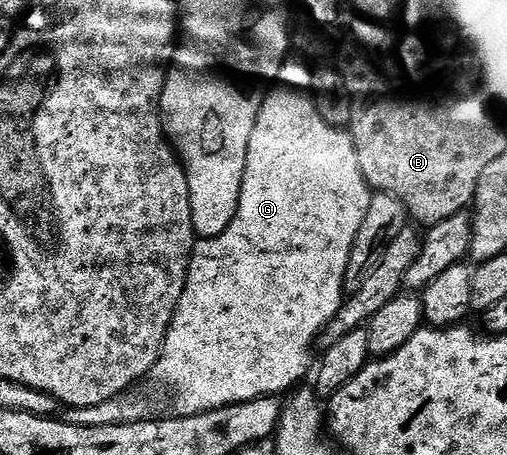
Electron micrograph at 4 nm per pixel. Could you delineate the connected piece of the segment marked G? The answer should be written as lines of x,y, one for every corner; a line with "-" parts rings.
287,60
286,64
278,71
277,80
283,81
290,89
271,88
267,92
266,98
262,100
262,106
256,119
256,127
252,127
252,139
248,143
248,159
240,191
240,203
232,223
228,223
228,227
220,235
201,238
195,244
194,253
190,256
190,266
186,272
186,286
180,295
180,303
176,307
174,318
166,332
166,338
162,344
162,354
159,355
152,370
152,377
155,377
174,396
173,412
177,416
191,417
197,413
207,413
220,407
239,405
257,397
282,395
285,389
291,388
290,390
293,390
299,384
297,381
309,369
311,372
310,345
312,349
318,336
322,334
322,328
334,318
336,311
340,311
342,306
348,259
356,235
360,231
360,223
364,223
364,215
368,215
372,190
360,171
360,159
356,155
353,137
350,136
349,132
328,127
328,123
324,123
324,119
320,119
313,100
305,92
302,94
294,90
305,90
309,86
312,72
311,66
301,65
301,63
306,63
298,61

